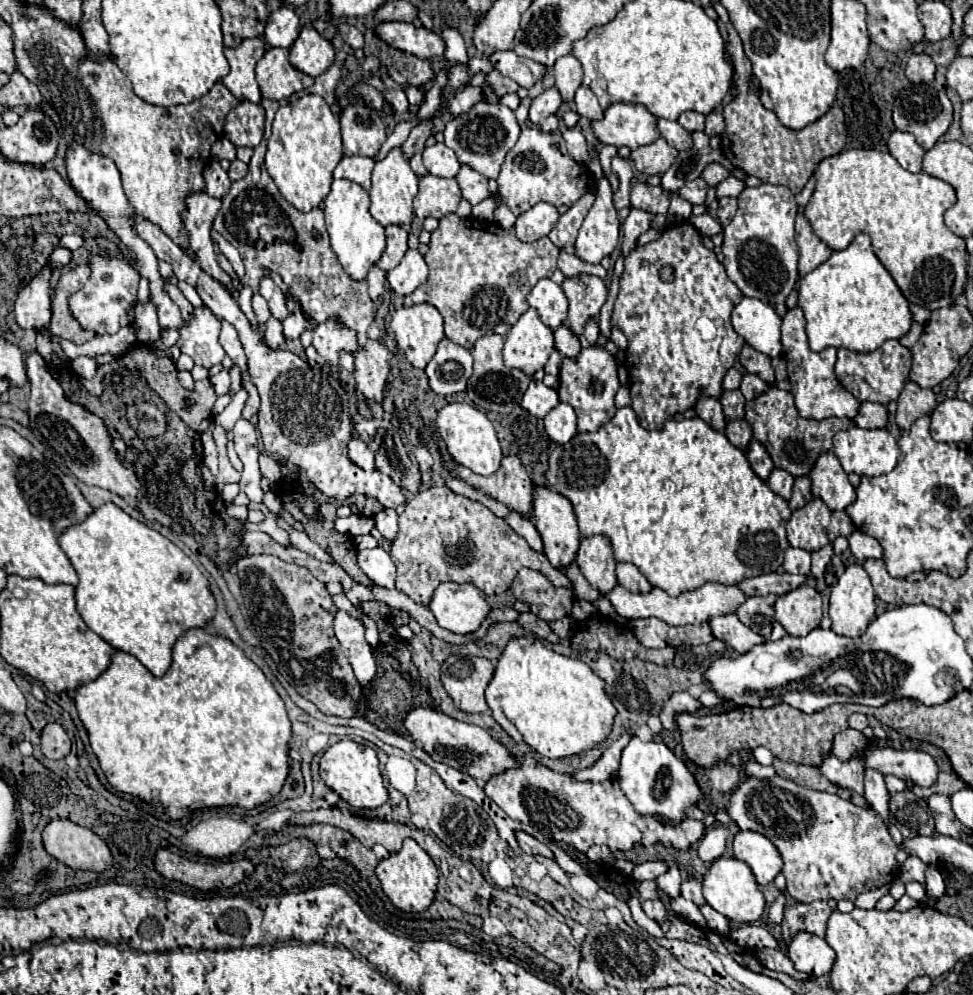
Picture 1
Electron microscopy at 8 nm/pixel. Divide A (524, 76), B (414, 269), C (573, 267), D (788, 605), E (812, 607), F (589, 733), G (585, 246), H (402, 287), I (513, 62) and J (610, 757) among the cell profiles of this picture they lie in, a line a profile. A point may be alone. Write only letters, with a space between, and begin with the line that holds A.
A I
B H
C
D E
F
G
J

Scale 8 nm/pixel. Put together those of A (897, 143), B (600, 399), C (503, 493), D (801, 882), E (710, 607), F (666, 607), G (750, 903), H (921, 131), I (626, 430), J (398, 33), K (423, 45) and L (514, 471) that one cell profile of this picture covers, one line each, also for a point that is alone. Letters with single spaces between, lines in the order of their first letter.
A
B
C L
D
E F
G
H
I
J K

